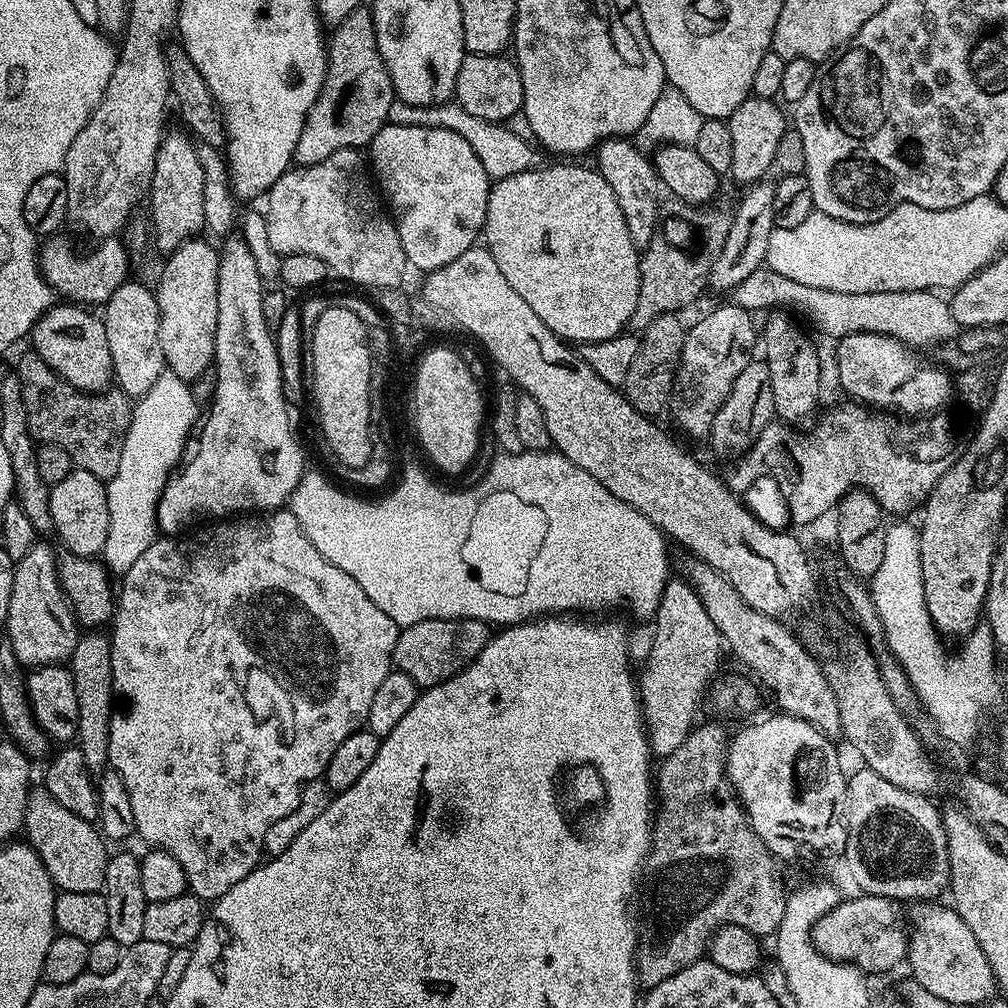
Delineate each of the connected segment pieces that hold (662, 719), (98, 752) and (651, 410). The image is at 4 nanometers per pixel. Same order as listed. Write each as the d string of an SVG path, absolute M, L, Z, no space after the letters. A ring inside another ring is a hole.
M672 578L665 584L654 623L656 629L648 648L648 665L641 676L639 673L638 691L648 746L653 757L663 758L686 742L697 723L700 703L705 703L706 693L721 671L722 641L718 626L714 626L710 614L706 614L706 606L702 606L696 591L683 578Z
M88 630L79 637L70 661L70 671L74 678L74 691L78 698L78 730L75 743L86 758L86 766L94 774L100 774L109 767L110 722L117 699L112 673L112 641L103 631Z
M667 312L643 329L640 336L638 354L634 354L634 363L626 374L626 382L622 385L624 397L643 416L659 417L659 412L667 413L672 403L672 377L676 375L676 367L682 354L686 324L680 321L679 315Z

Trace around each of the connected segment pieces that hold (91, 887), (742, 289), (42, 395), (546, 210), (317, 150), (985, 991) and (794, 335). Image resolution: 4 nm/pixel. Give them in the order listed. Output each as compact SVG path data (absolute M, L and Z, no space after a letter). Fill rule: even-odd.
M36 790L28 797L22 832L28 835L25 836L27 843L42 858L42 866L46 866L52 883L60 892L86 894L103 889L110 848L93 821L70 814L50 793Z
M761 266L750 274L730 293L731 303L753 314L767 313L777 306L797 308L805 312L826 335L831 338L869 332L875 336L889 336L900 340L916 350L924 350L927 344L939 346L957 335L958 325L949 301L943 295L929 290L906 290L905 292L875 292L874 294L842 294L838 290L822 290L814 286L802 286L794 278L782 278L774 269Z
M25 352L25 356L14 364L14 371L22 382L22 402L26 402L26 422L33 441L62 446L62 450L70 454L75 467L94 474L94 478L99 480L112 480L114 474L118 474L118 465L122 463L122 446L126 446L126 430L130 430L133 401L119 390L108 390L103 394L78 390L73 384L63 380L53 368L46 366L46 362L42 362L36 352Z
M576 162L556 163L560 164L552 164L549 168L540 168L541 166L527 168L524 172L512 174L510 178L495 181L489 187L482 240L494 262L498 262L498 270L502 270L506 282L514 286L515 292L526 301L526 306L530 306L530 310L534 310L534 314L538 314L538 318L542 318L548 329L561 340L583 346L621 335L631 325L632 315L638 306L641 253L630 238L630 230L626 228L626 218L622 218L622 209L618 207L618 198L614 198L614 190L610 190L610 182L606 182L606 178L602 178L595 167L579 168Z
M364 6L355 8L331 32L326 40L328 74L302 126L302 138L298 138L298 146L292 155L301 168L326 162L330 154L343 148L367 149L374 134L389 123L392 104L397 103L392 79L378 50L371 11Z
M916 902L911 905L912 908L912 924L910 920L910 931L908 932L908 955L906 957L906 968L912 971L911 979L922 986L922 990L926 990L930 994L934 994L937 998L942 998L942 1002L946 1002L950 1006L956 1004L976 1004L983 1006L987 1000L993 999L997 995L996 979L990 970L990 962L986 962L986 954L982 954L982 946L978 946L978 938L974 938L974 930L970 930L970 926L966 926L966 922L962 922L962 918L958 918L958 914L947 903L936 904L940 902Z
M772 310L767 313L768 321L762 324L762 359L770 370L770 390L774 390L775 419L789 426L797 426L796 424L802 423L803 420L813 419L812 411L820 400L820 356L816 353L815 346L808 341L807 334L796 328L795 322L787 314L789 315L784 310Z

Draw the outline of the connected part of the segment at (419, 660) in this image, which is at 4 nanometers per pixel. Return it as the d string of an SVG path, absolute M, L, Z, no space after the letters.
M423 620L414 622L409 628L400 628L398 642L394 646L392 662L395 671L406 674L416 683L417 689L433 688L450 677L458 675L467 664L475 660L490 639L489 625L483 620Z

